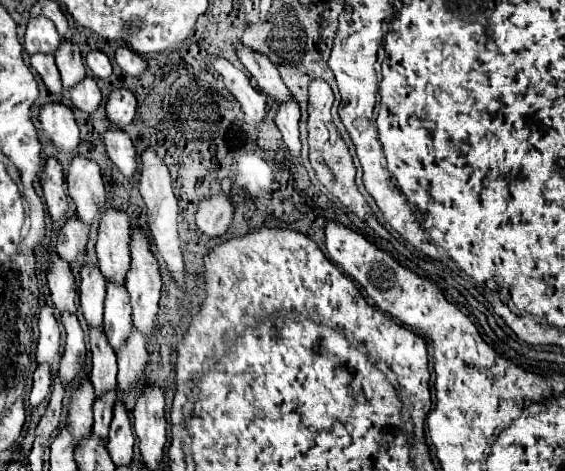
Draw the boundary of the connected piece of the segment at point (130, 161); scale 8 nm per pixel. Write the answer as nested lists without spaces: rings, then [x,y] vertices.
[[[107,129],[105,133],[105,145],[109,159],[117,165],[117,169],[123,173],[123,177],[135,177],[137,171],[137,151],[121,129]]]

